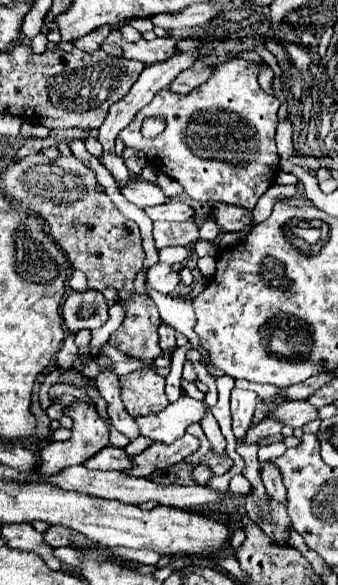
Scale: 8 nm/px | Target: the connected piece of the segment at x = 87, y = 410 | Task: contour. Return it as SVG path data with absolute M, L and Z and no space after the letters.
M79 399L73 405L63 409L63 415L73 419L73 427L71 427L71 437L67 441L61 443L49 443L45 449L39 451L39 473L49 477L49 475L57 475L63 467L69 465L77 465L77 463L85 463L89 457L93 457L95 453L99 453L103 447L109 445L109 425L101 419L101 415L97 413L95 403Z

